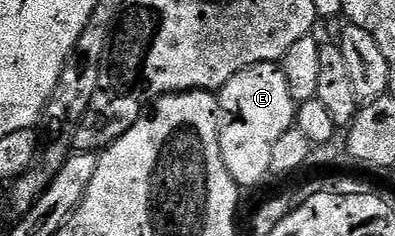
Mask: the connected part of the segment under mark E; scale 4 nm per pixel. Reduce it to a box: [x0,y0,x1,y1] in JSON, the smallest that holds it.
[218,62,297,188]

